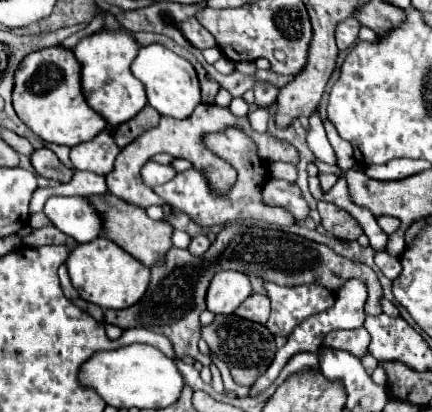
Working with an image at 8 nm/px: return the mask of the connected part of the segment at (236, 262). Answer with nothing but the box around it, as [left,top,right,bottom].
[104,223,382,365]

